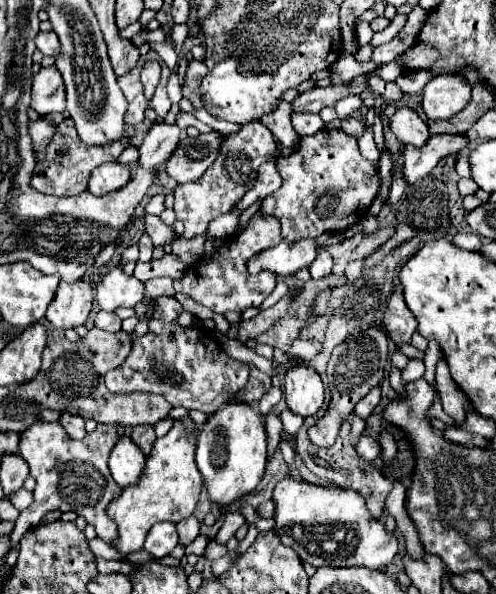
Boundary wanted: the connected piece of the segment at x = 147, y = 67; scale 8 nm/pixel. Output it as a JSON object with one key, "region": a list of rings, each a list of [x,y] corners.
{"region":[[[148,61],[143,66],[140,79],[144,86],[145,96],[153,96],[161,78],[161,66],[159,62]]]}

